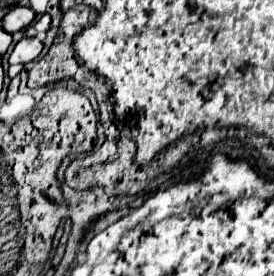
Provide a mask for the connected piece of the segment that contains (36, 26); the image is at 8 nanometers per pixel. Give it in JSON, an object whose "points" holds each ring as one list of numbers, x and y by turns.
{"points":[[42,16,38,21,32,23,26,30,26,37,36,37,43,40,46,36,46,30,50,28,50,16]]}

